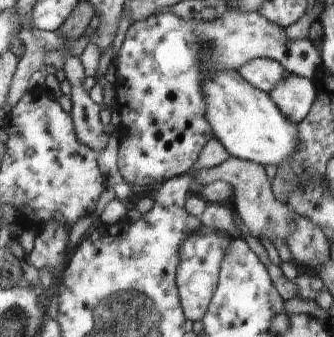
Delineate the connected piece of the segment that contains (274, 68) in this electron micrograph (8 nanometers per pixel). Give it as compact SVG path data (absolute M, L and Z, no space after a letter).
M270 58L250 59L244 66L237 71L254 87L260 91L272 91L276 85L280 85L287 75L285 67L277 60Z

